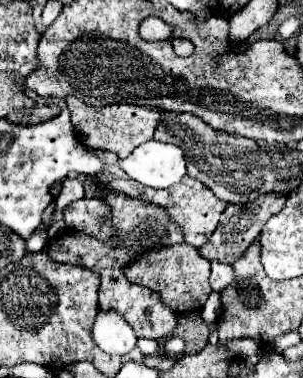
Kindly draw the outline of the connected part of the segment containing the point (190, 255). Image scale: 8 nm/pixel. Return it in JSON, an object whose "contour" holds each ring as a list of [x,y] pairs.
{"contour":[[[187,243],[145,251],[143,255],[139,255],[135,261],[131,261],[125,267],[125,275],[131,283],[137,283],[149,291],[159,293],[161,301],[177,315],[187,313],[187,311],[195,313],[197,309],[203,307],[203,303],[207,301],[207,297],[211,293],[209,261],[199,255],[199,249],[195,249]]]}

